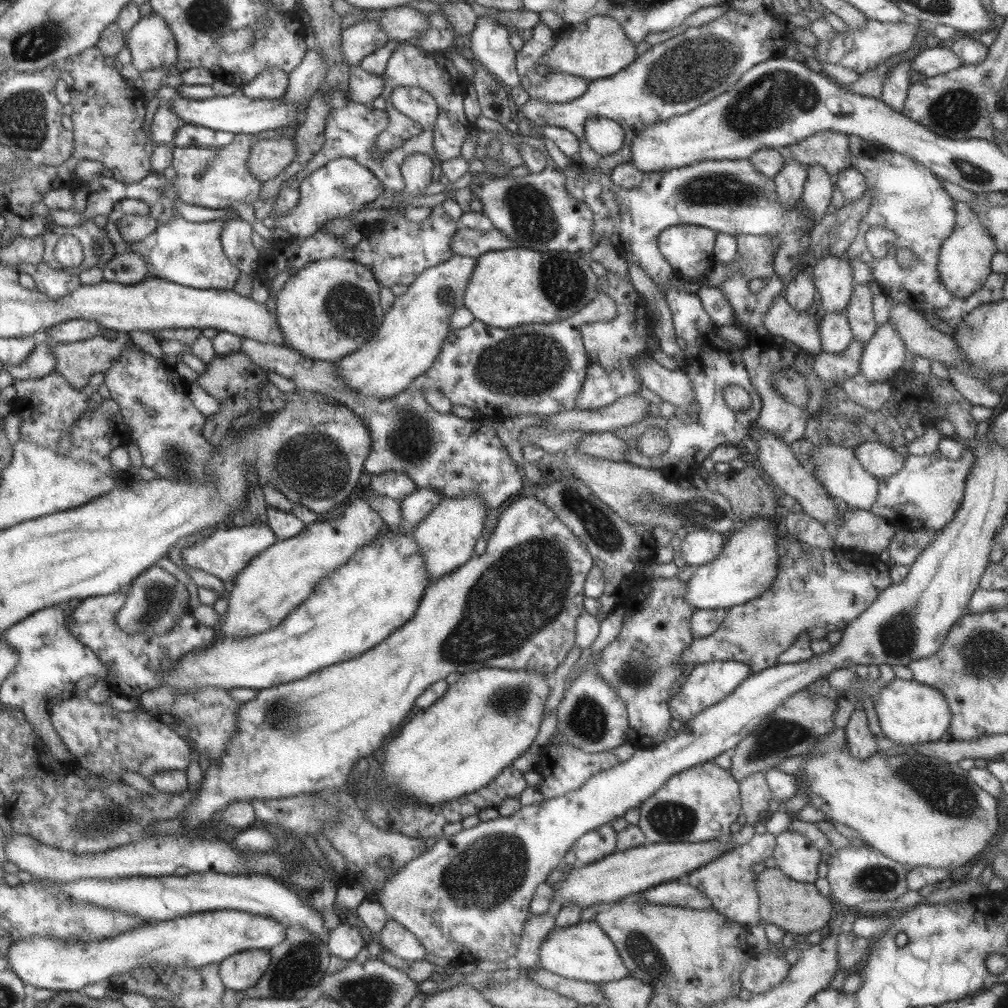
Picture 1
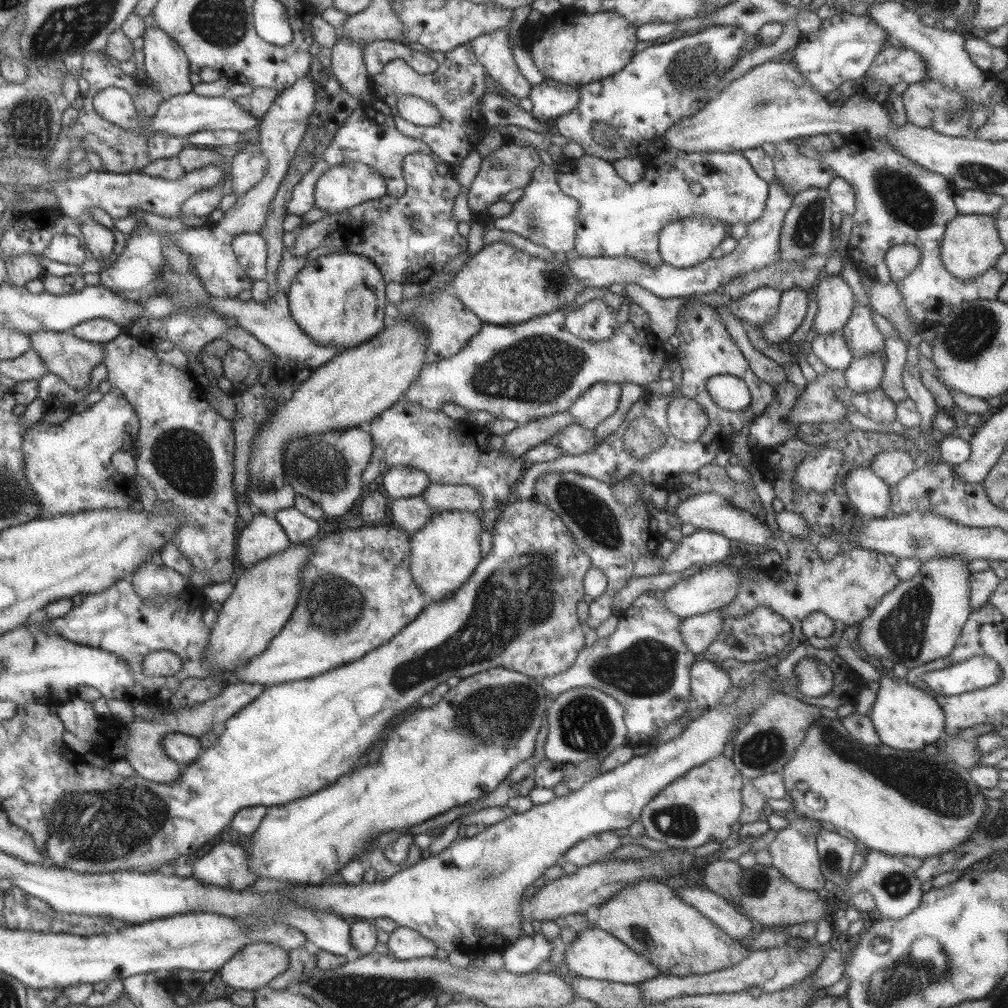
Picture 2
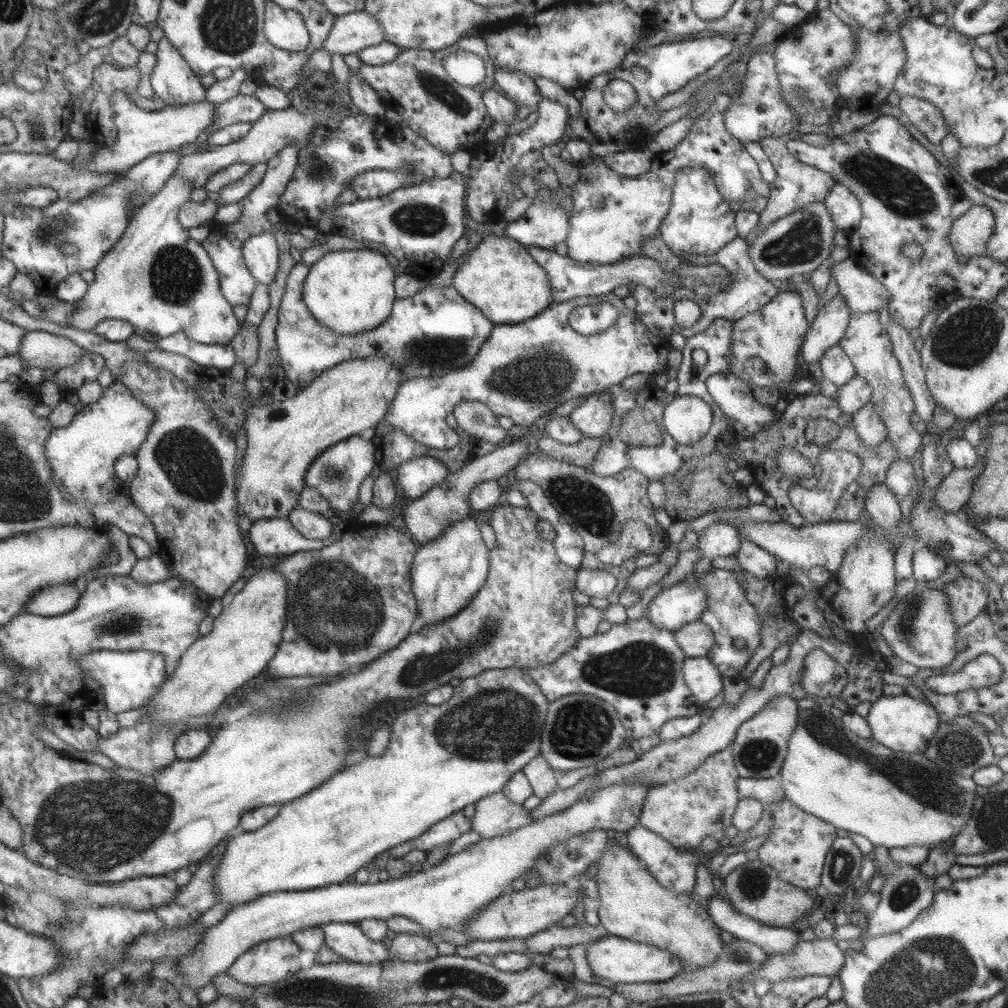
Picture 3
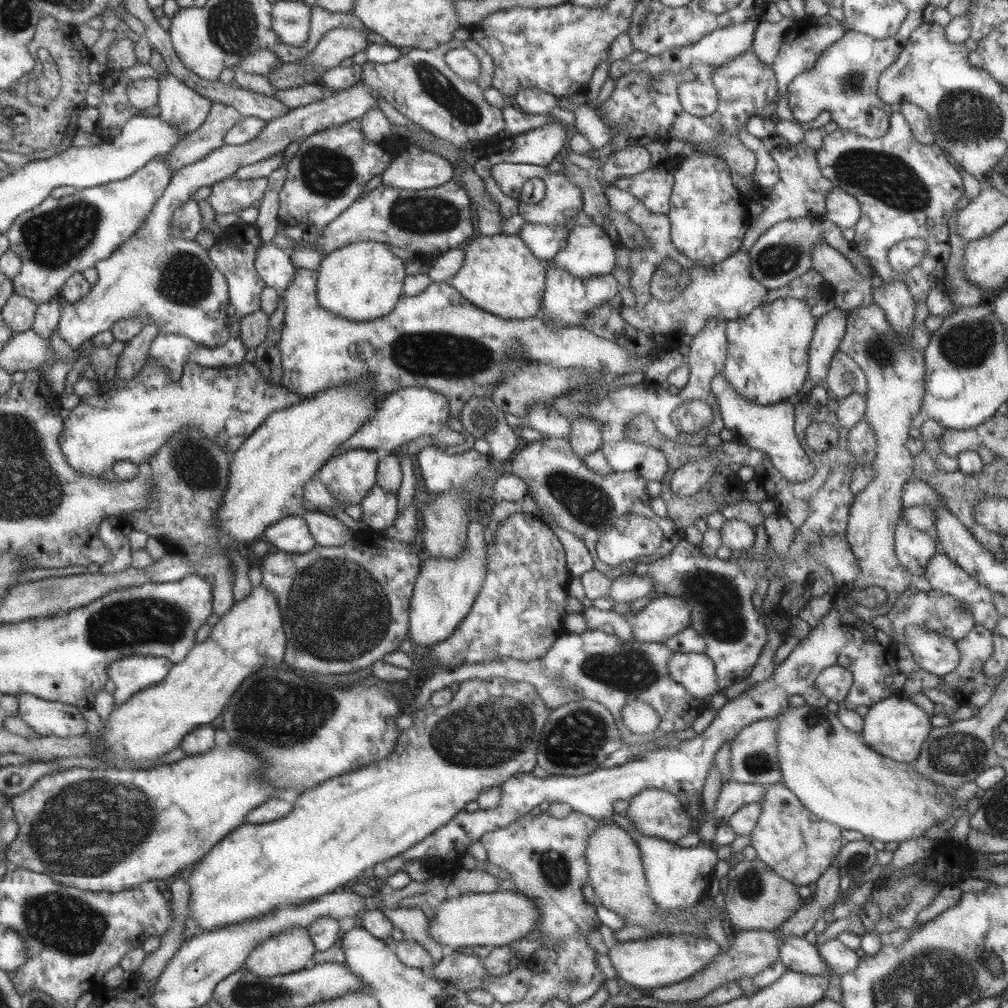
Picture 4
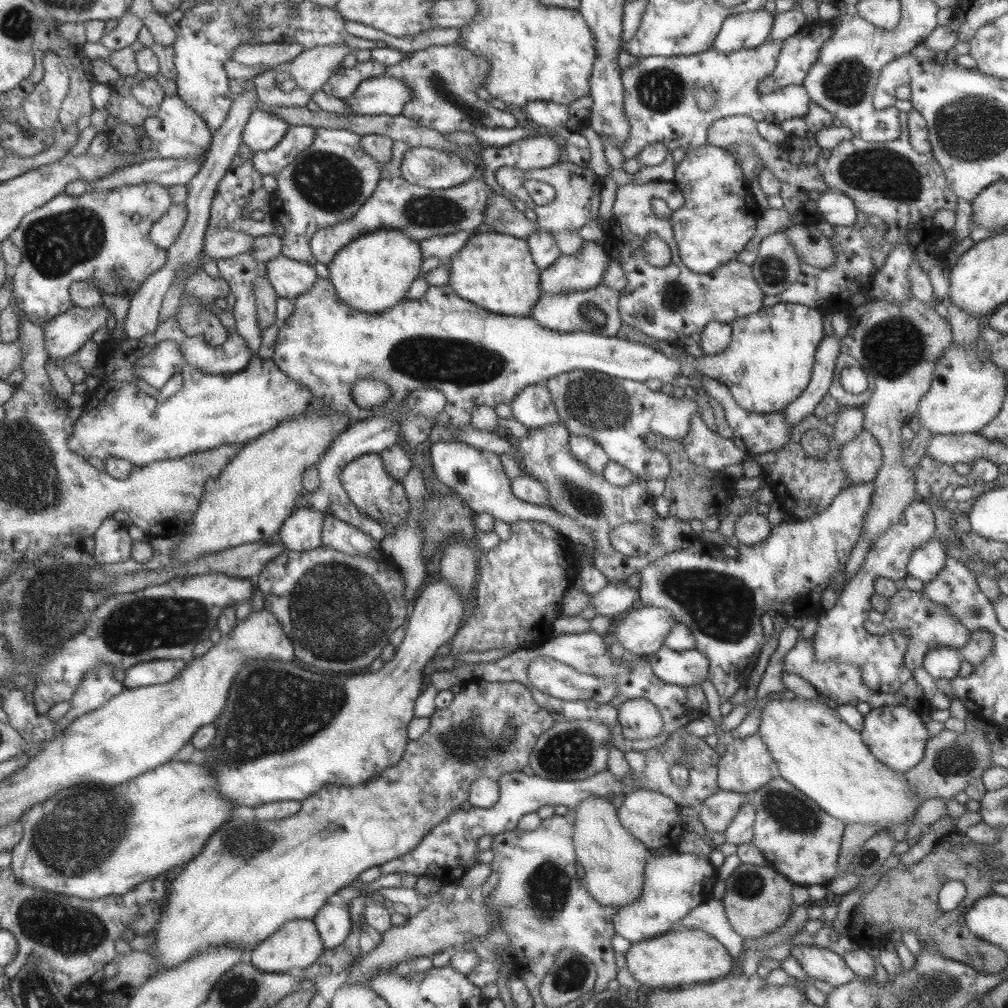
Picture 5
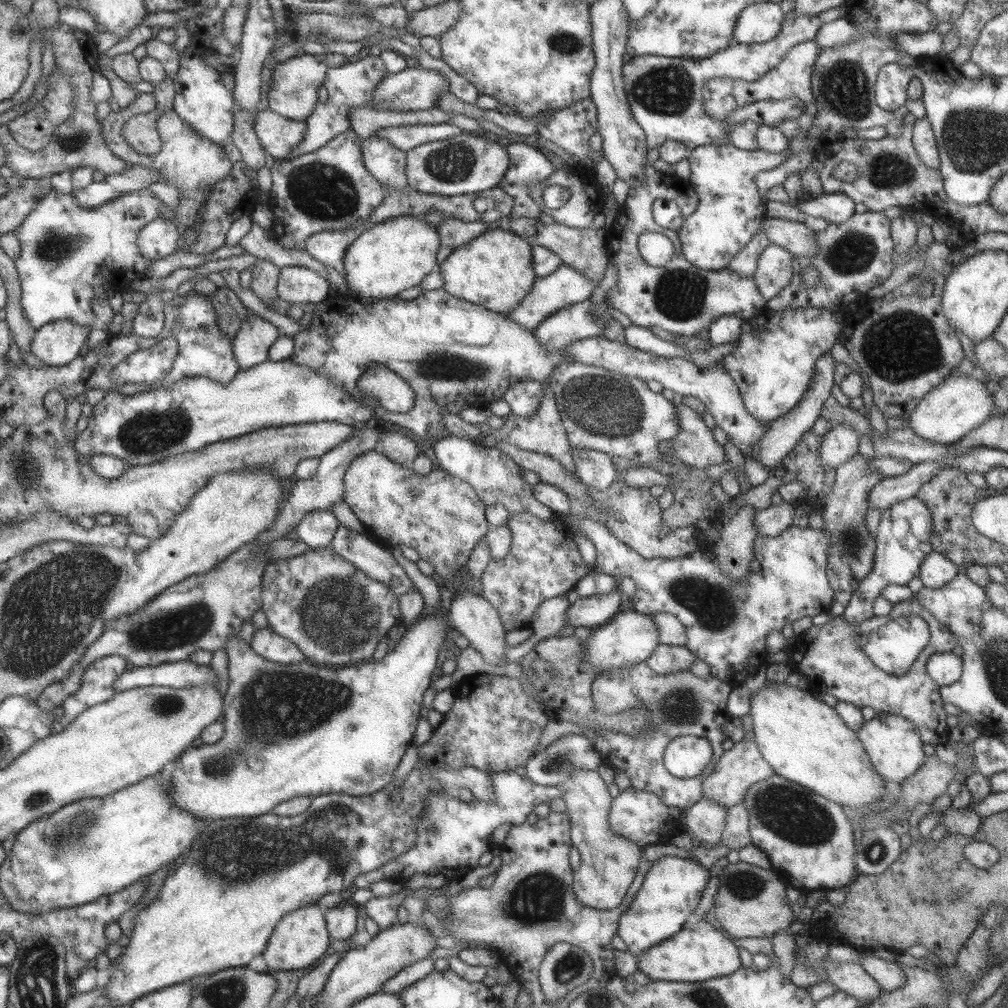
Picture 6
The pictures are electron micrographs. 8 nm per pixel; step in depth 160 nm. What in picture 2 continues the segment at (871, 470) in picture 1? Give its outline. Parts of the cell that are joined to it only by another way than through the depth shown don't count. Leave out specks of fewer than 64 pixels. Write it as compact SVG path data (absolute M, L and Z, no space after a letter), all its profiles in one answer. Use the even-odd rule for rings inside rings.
M904 450L878 452L870 462L870 469L888 485L897 484L903 475L910 473L913 460Z

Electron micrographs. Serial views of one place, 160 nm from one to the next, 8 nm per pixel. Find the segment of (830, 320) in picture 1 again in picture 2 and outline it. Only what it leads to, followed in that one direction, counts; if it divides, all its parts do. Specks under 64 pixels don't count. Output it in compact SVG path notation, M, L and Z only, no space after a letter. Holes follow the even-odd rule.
M841 331L828 335L812 335L809 348L829 370L844 372L852 360Z

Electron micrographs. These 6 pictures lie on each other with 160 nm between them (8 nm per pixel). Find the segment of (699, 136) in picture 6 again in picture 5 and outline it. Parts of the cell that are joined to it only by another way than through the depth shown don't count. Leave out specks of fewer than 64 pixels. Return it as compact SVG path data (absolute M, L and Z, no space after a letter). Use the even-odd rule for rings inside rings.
M782 40L763 41L755 48L741 48L733 52L715 52L711 48L687 56L645 56L638 57L635 65L629 65L620 72L623 86L623 113L629 123L629 134L619 152L623 159L630 159L641 152L647 144L662 143L667 150L681 148L687 151L707 144L709 126L715 121L733 115L746 115L753 121L766 121L779 124L791 118L799 118L809 111L811 103L801 85L788 85L768 94L756 92L757 84L774 68ZM695 88L708 88L715 94L711 109L701 112L697 109Z

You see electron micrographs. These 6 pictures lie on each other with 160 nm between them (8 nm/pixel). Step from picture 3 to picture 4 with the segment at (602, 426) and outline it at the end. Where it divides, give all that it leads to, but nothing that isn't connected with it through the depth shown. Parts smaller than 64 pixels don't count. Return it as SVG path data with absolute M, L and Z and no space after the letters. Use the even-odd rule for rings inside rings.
M583 416L575 417L570 420L570 427L571 432L567 441L577 456L600 448L602 434L596 420Z

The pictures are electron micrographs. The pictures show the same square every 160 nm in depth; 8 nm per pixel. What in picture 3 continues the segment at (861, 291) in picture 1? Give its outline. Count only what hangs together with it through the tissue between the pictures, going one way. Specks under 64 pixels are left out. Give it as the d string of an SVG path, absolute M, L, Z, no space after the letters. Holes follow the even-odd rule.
M850 311L848 325L846 326L843 336L840 338L838 345L843 349L843 352L849 357L849 361L853 364L856 374L863 377L872 388L871 400L875 412L879 418L885 423L887 431L886 439L892 442L893 448L898 452L897 459L904 461L910 460L915 454L918 454L921 447L922 429L911 427L909 415L914 412L913 401L911 400L909 391L905 386L903 375L901 375L901 367L899 362L893 356L892 344L890 343L889 335L881 328L877 320L878 312L857 312Z

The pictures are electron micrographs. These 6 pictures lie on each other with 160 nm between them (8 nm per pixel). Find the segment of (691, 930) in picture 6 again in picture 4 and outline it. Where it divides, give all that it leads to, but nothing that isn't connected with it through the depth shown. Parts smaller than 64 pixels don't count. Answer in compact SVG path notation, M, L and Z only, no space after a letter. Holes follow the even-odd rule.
M663 936L663 937L647 937L646 939L630 940L625 942L618 942L607 949L607 958L611 962L611 966L615 969L615 979L621 978L629 986L648 989L657 988L660 986L675 984L681 982L688 976L694 975L698 970L701 970L710 960L719 954L719 945L715 940L710 939L708 936L703 939L699 936Z

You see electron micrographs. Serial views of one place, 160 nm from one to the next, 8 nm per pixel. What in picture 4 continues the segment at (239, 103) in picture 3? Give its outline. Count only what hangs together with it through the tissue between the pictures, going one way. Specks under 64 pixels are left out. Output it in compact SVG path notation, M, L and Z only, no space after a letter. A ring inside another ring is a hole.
M212 102L203 124L197 126L197 130L189 132L185 138L179 139L177 145L162 157L162 161L169 166L169 172L173 174L175 170L193 164L211 150L222 146L222 136L239 121L239 118L239 112L231 106Z

